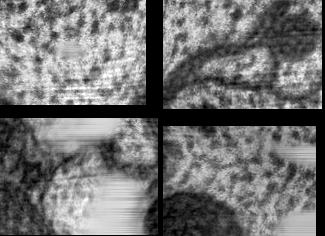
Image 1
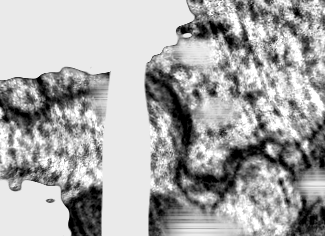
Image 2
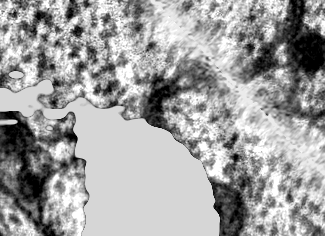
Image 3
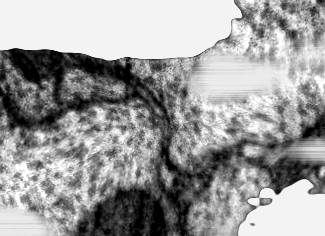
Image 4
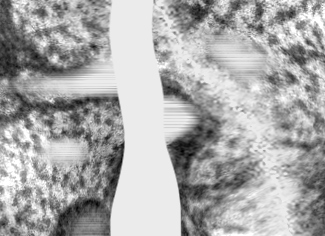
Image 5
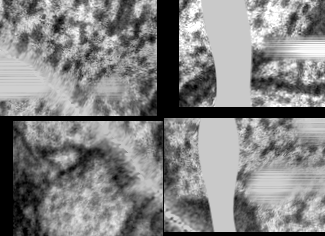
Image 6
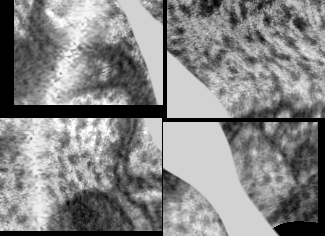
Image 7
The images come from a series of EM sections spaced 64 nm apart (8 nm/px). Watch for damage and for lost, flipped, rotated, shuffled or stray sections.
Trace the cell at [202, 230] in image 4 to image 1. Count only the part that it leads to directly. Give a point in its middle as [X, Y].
[81, 206]

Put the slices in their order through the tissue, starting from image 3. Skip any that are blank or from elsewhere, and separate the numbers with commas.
3, 5, 6, 1, 7, 2, 4

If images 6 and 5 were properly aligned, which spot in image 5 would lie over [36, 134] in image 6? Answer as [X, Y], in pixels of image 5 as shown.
[321, 128]

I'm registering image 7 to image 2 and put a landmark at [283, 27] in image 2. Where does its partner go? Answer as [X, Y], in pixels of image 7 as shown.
[278, 8]

